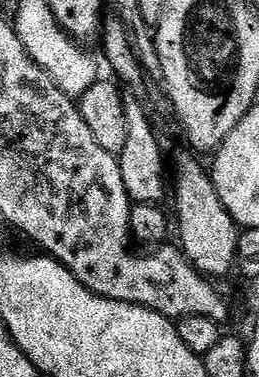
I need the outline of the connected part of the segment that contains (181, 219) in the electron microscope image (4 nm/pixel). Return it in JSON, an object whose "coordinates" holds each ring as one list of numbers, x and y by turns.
{"coordinates":[[194,150,170,152,169,167,175,170,175,179,173,175,173,199,175,195,175,215,173,211,173,223,179,226,179,240,177,246,189,262,212,281,220,281,232,270,236,270,239,262,239,236,241,228,239,222,225,209,221,197,217,193,217,185,211,179,211,172,205,166,198,154]]}

